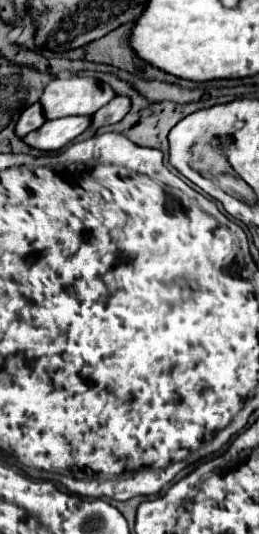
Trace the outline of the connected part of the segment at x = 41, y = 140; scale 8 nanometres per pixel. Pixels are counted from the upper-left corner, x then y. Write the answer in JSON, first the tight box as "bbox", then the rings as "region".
{"bbox":[22,117,90,153],"region":[[[90,117],[54,119],[54,121],[46,121],[40,129],[24,135],[22,141],[32,149],[52,153],[52,151],[60,151],[62,147],[66,147],[66,143],[76,139],[88,127],[90,127]]]}

